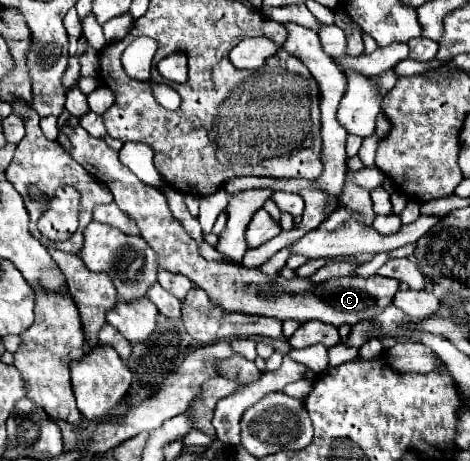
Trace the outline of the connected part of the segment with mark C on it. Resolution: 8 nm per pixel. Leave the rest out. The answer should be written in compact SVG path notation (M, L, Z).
M65 127L65 133L69 135L73 143L73 159L109 187L119 209L137 223L141 237L157 253L159 267L169 273L179 273L179 275L189 277L195 287L201 287L207 293L213 305L225 309L227 313L263 315L263 317L273 317L279 321L295 319L299 323L319 319L323 323L341 327L345 323L355 325L357 321L377 317L377 313L381 313L381 309L385 309L393 301L399 289L397 279L389 279L381 275L373 275L367 279L365 277L339 277L339 279L329 279L323 283L313 283L309 279L299 279L299 277L293 277L293 279L269 277L259 269L247 269L243 265L207 261L201 257L197 241L191 239L189 233L183 229L183 225L171 215L163 193L139 181L119 161L115 149L111 149L103 139L91 137L81 127L75 127L75 129Z

